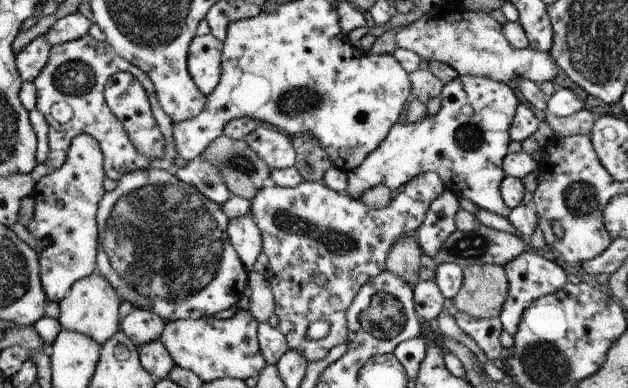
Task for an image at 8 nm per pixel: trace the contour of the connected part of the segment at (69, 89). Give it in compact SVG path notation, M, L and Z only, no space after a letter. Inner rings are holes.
M86 33L82 38L53 46L47 64L44 65L42 72L33 83L37 90L36 109L46 116L47 122L50 124L50 156L45 165L51 171L58 170L64 164L68 154L70 154L71 142L83 134L92 135L99 142L104 153L104 166L108 178L116 182L135 170L148 170L150 168L168 170L174 164L176 157L179 156L173 138L174 120L159 102L151 78L139 67L117 54L111 43L100 42L90 33ZM120 71L130 73L137 81L140 81L150 98L152 114L165 138L165 151L160 159L149 159L134 148L123 124L116 118L105 101L103 90L107 80ZM56 102L66 102L72 106L73 116L68 124L62 125L52 117L50 108Z

